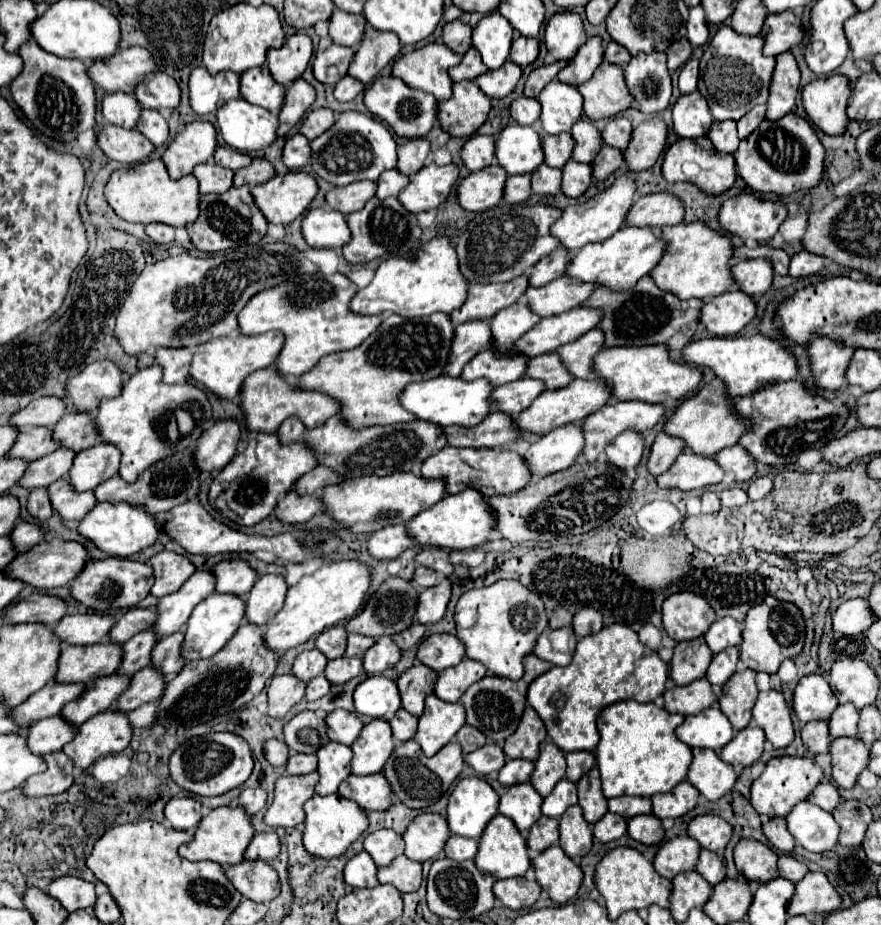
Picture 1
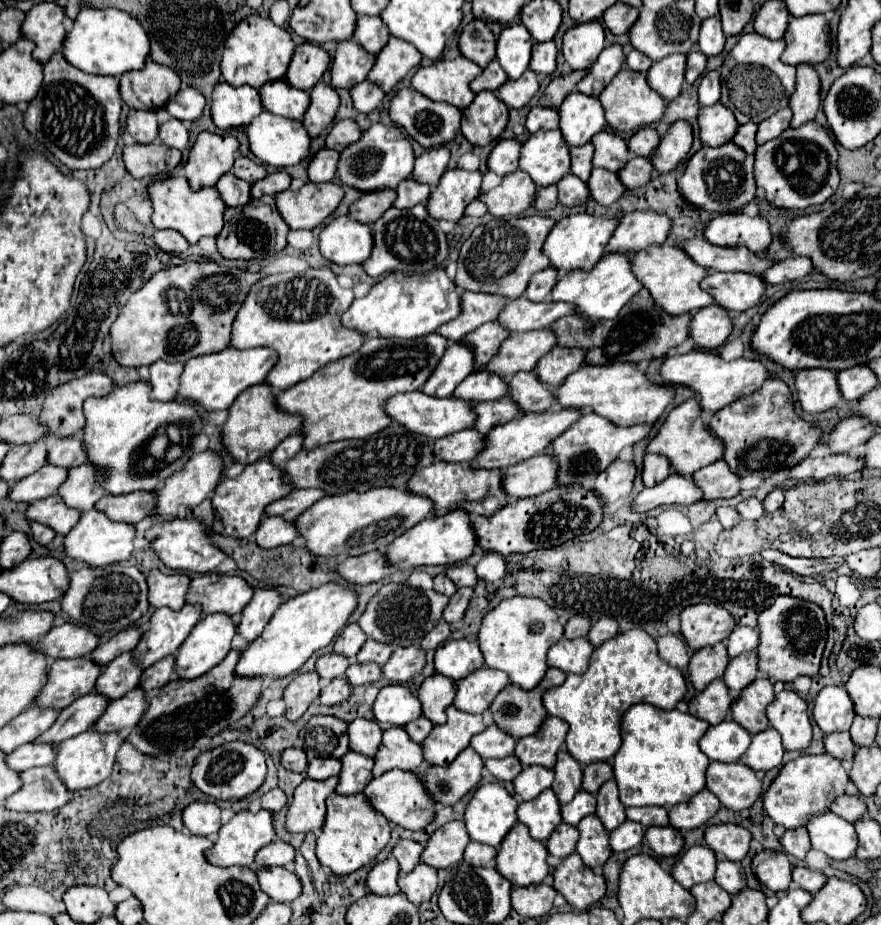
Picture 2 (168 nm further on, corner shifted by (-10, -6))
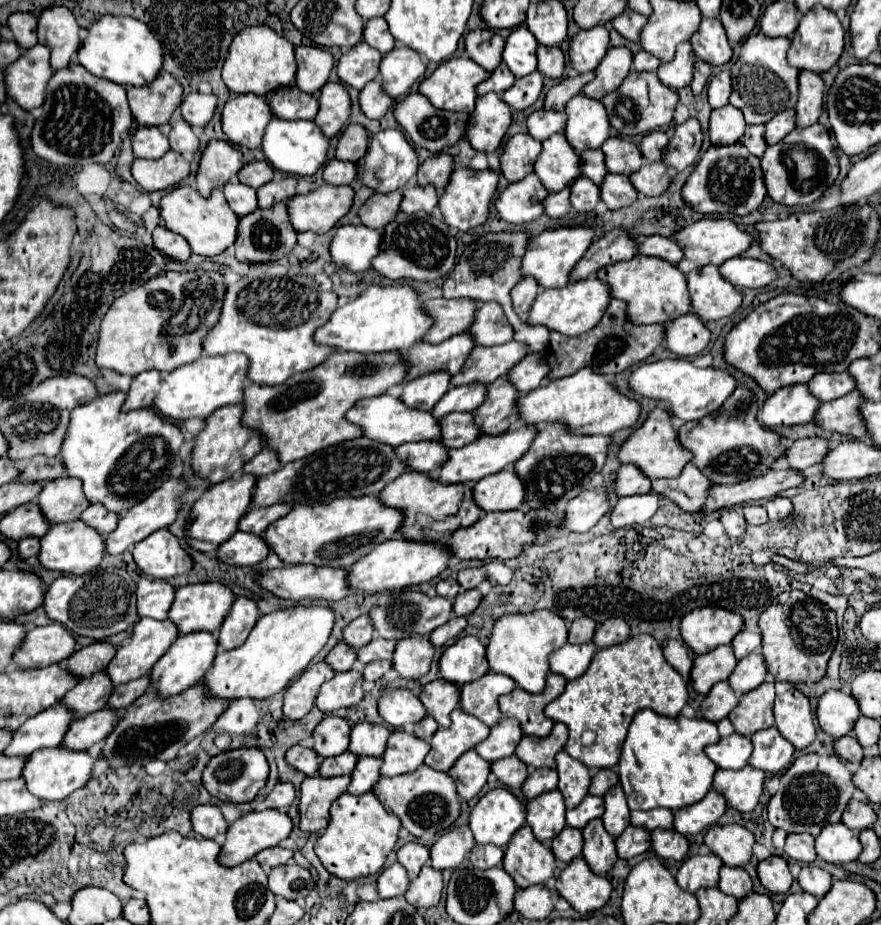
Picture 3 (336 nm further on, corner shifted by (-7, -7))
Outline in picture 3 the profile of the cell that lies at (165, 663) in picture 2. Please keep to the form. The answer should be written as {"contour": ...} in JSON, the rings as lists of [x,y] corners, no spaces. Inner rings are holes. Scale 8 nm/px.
{"contour":[[[141,677],[139,681],[131,681],[127,685],[121,685],[119,689],[115,689],[107,701],[109,709],[125,709],[129,707],[135,699],[139,699],[149,687],[149,677]]]}

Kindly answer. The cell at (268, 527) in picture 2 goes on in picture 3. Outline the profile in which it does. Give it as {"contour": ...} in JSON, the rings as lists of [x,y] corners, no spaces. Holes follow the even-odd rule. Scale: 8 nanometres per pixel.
{"contour":[[[237,531],[231,539],[219,545],[215,557],[225,565],[253,567],[259,565],[269,555],[265,541],[259,535]]]}

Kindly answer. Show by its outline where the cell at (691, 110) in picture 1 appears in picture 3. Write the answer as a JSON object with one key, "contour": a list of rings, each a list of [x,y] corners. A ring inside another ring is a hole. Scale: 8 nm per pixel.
{"contour":[[[727,105],[723,109],[715,109],[711,113],[711,123],[709,123],[709,135],[713,145],[733,145],[739,143],[743,133],[745,133],[745,117],[739,109],[733,105]]]}

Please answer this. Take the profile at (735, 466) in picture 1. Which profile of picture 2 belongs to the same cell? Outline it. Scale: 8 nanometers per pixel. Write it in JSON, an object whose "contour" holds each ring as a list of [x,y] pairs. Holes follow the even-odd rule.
{"contour":[[[716,460],[714,464],[692,474],[704,492],[704,500],[732,498],[740,494],[740,476],[730,470],[726,460]]]}

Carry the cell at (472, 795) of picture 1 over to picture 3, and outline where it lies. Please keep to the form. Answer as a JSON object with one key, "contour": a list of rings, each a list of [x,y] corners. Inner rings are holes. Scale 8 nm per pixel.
{"contour":[[[505,787],[485,793],[469,817],[469,827],[475,841],[481,845],[493,843],[507,847],[513,833],[525,823],[525,805]]]}

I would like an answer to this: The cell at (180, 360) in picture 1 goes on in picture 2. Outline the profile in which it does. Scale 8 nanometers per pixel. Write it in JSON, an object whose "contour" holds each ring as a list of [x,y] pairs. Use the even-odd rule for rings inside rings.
{"contour":[[[156,360],[150,366],[150,384],[154,400],[174,400],[180,386],[180,376],[184,372],[184,364],[170,364],[166,360]]]}

